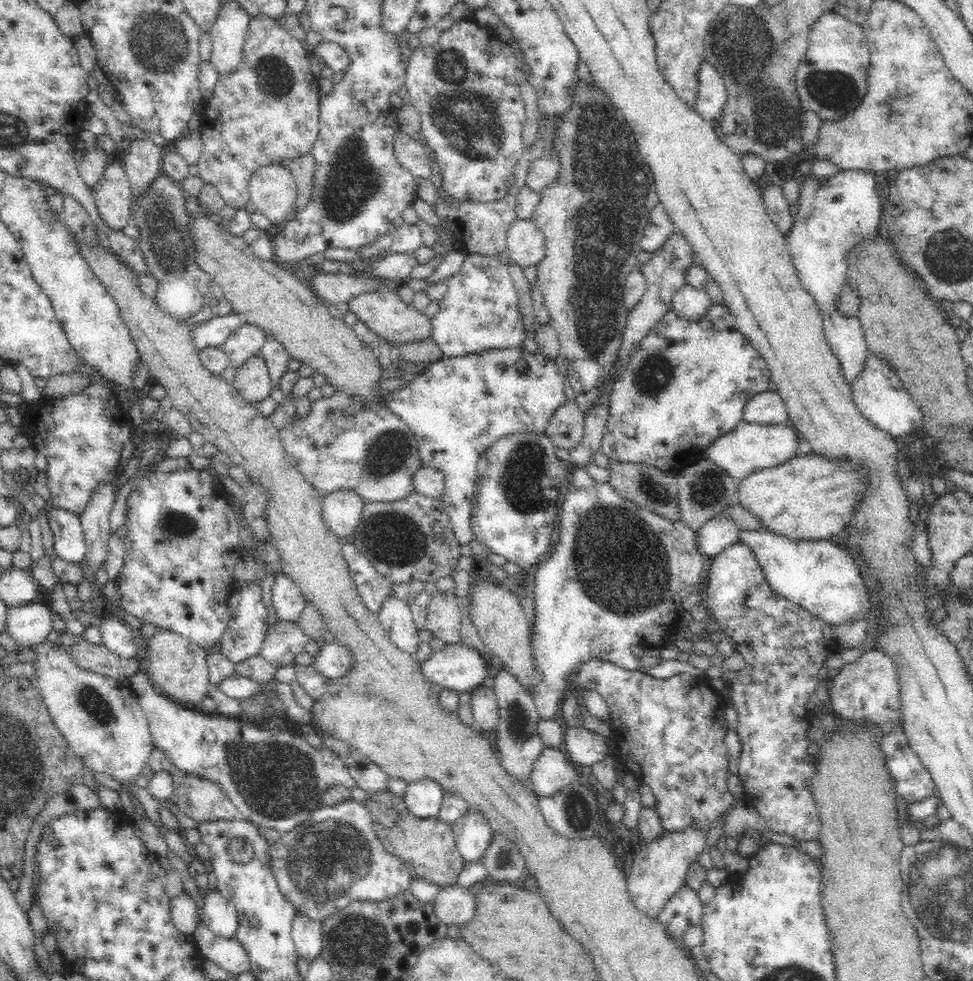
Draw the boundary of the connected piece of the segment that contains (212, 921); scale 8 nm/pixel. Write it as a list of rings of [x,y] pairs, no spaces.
[[[218,889],[208,891],[202,900],[203,919],[210,930],[220,938],[236,939],[238,913],[233,902],[222,896]]]

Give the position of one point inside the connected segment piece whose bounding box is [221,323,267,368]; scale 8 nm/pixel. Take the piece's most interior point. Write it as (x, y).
(247, 341)

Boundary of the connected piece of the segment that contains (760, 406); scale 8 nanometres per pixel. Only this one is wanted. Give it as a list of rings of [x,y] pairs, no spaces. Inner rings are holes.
[[[776,391],[759,392],[746,403],[743,418],[758,424],[780,424],[788,420],[786,403]]]

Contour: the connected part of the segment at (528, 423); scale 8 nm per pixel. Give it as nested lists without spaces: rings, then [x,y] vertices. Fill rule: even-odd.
[[[514,347],[514,348],[491,348],[488,350],[483,350],[480,352],[475,352],[466,356],[460,357],[444,357],[429,362],[421,366],[419,372],[416,375],[409,377],[407,383],[400,389],[392,390],[388,394],[388,402],[386,403],[386,408],[390,412],[398,415],[407,425],[408,428],[412,429],[412,432],[416,435],[418,439],[418,450],[420,453],[420,458],[423,464],[426,466],[435,466],[445,475],[445,490],[441,500],[443,501],[446,513],[448,514],[450,527],[454,532],[454,537],[460,545],[469,545],[472,540],[474,540],[474,534],[472,533],[472,525],[470,525],[470,517],[472,516],[472,508],[474,504],[475,494],[477,492],[477,465],[479,462],[479,456],[484,452],[485,448],[488,448],[492,443],[496,442],[500,436],[505,434],[512,434],[515,432],[542,432],[547,427],[548,421],[551,419],[552,413],[556,408],[561,407],[564,401],[567,400],[565,397],[564,388],[564,375],[560,372],[558,365],[556,364],[555,358],[548,357],[548,355],[540,352],[528,352],[525,347]],[[522,358],[526,361],[528,365],[528,371],[524,374],[520,373],[516,369],[516,362]]]

